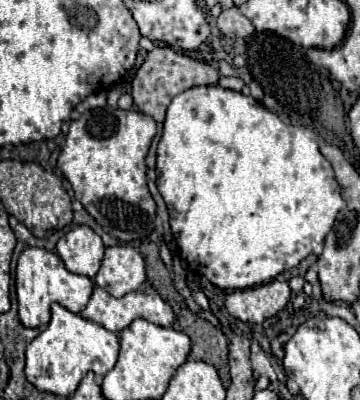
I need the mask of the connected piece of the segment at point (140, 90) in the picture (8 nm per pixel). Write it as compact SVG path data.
M156 46L152 52L148 52L144 64L140 66L140 70L136 72L136 76L132 80L132 98L134 98L136 108L140 112L152 116L157 124L157 134L146 157L148 168L156 168L156 150L163 130L166 108L172 102L172 98L188 88L194 88L194 86L216 86L218 80L220 80L220 72L214 66L210 66L206 62L192 60L192 58L184 56L182 52L176 52L168 46Z

